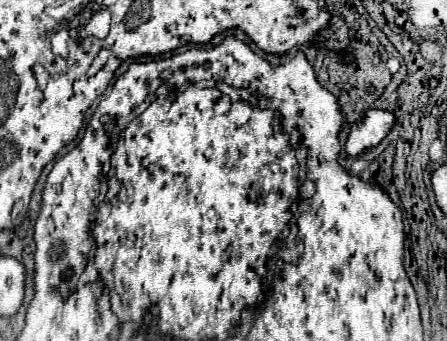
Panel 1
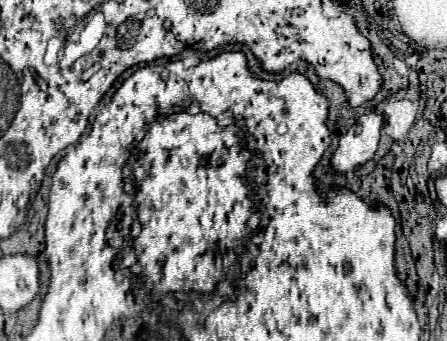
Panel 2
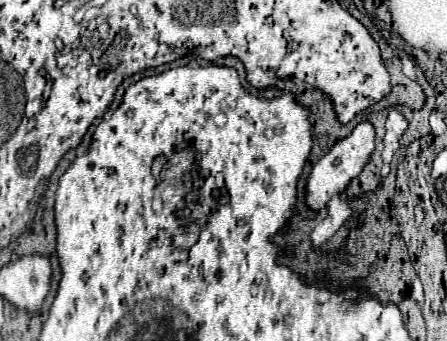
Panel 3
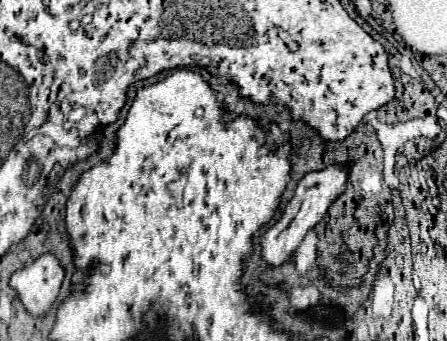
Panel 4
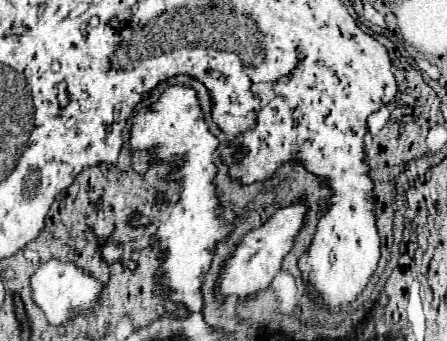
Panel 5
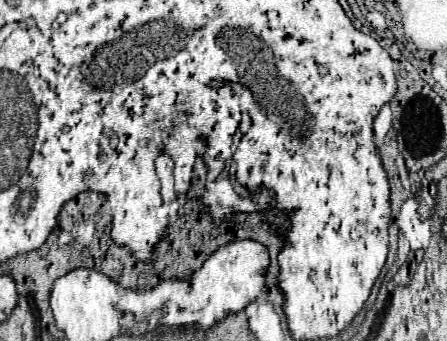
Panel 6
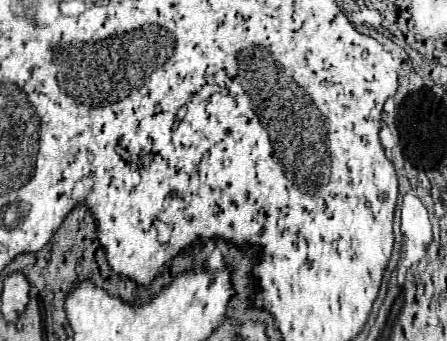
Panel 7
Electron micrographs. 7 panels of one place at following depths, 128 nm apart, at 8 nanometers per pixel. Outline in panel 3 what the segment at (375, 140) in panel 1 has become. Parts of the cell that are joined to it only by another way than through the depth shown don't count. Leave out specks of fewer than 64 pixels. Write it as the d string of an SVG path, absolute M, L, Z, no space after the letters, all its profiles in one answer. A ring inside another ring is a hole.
M360 122L350 136L336 142L336 146L312 168L306 182L306 198L304 198L306 208L310 208L312 212L318 212L326 208L334 196L342 194L348 188L348 184L362 172L372 150L374 150L374 128L370 122Z

